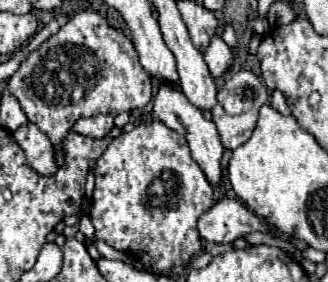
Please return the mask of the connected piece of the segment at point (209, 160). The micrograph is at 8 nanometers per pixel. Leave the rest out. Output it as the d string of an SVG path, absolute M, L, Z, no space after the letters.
M158 81L158 91L154 95L153 110L142 116L144 120L150 120L152 118L158 118L166 127L170 127L172 131L180 133L186 137L188 145L190 145L190 151L192 151L192 157L194 161L200 165L200 169L204 171L206 179L216 185L222 177L222 167L220 167L220 159L222 159L222 153L224 153L224 147L218 139L218 131L214 127L212 121L208 121L202 111L198 107L194 107L188 97L184 95L182 87L176 85L176 83L170 83L170 81Z

